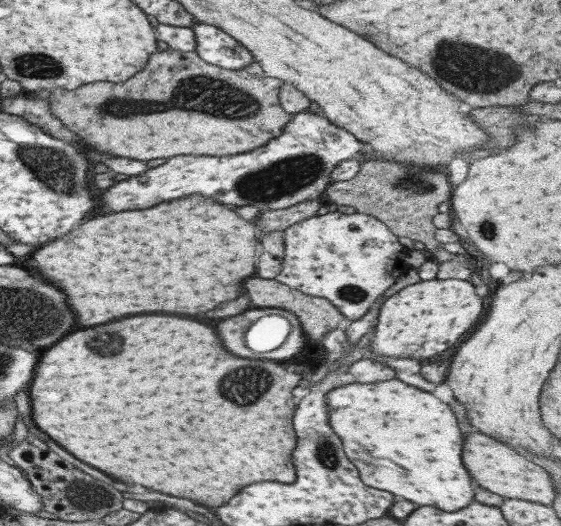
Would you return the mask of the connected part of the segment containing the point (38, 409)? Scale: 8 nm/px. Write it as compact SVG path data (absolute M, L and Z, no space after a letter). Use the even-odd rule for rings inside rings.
M135 315L93 329L75 331L43 351L29 385L31 419L49 439L75 459L111 475L113 479L137 483L165 495L191 499L205 507L219 507L245 485L259 481L293 483L296 480L289 459L295 447L295 435L291 429L295 403L291 389L297 381L299 375L287 373L277 363L241 361L233 357L221 347L215 331L203 323L167 315ZM123 327L145 327L145 341L139 347L137 363L137 351L121 351L115 357L101 357L87 347L97 335L111 333L113 329L121 331Z

